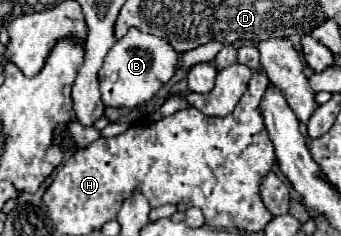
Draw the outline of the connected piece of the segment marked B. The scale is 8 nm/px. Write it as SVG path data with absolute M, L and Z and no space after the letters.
M131 28L123 38L113 44L99 70L99 88L103 104L113 108L135 108L151 100L157 90L167 84L177 72L177 62L179 54L165 40Z

